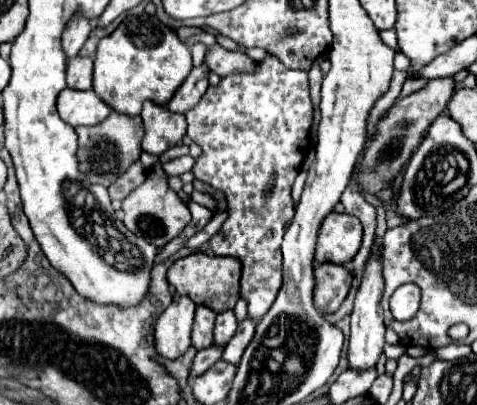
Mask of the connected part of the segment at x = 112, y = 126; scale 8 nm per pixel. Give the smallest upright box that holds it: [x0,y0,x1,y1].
[78,112,144,186]

